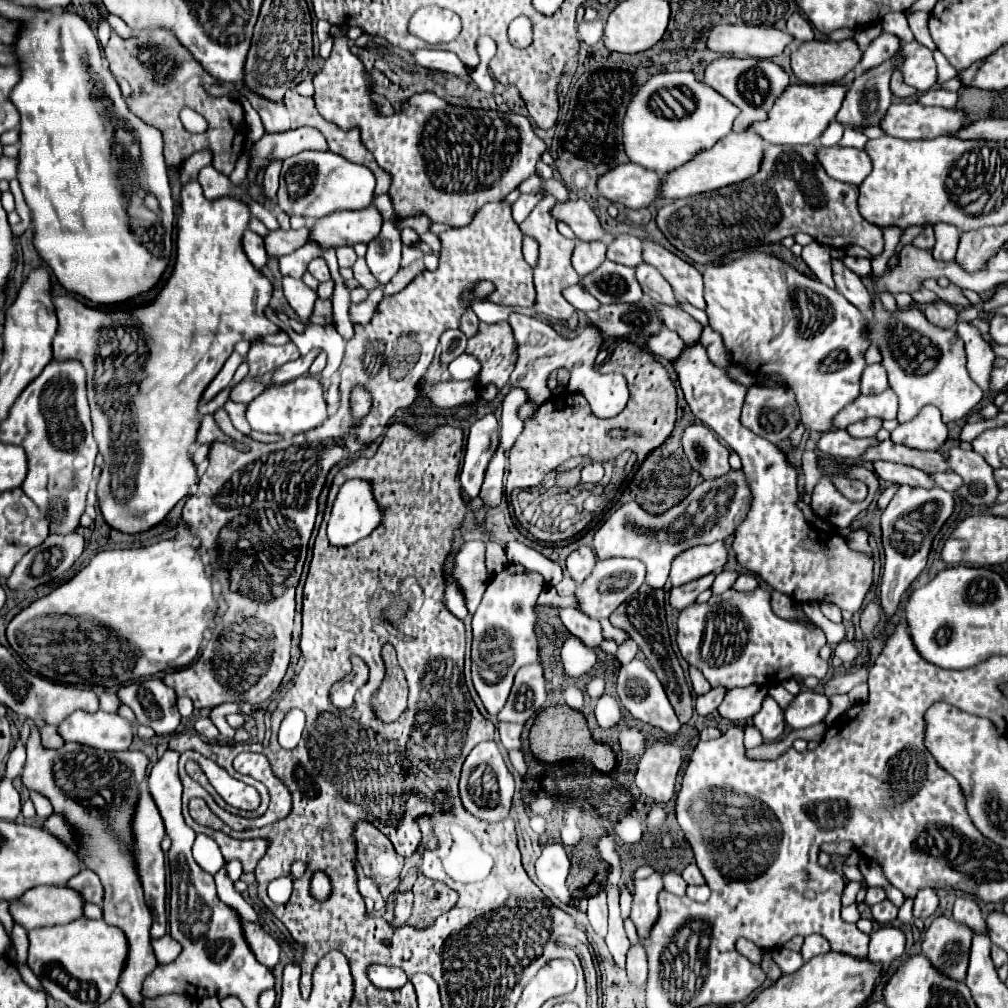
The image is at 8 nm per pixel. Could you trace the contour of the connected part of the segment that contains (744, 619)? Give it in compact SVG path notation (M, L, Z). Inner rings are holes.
M730 588L720 596L712 596L704 604L688 606L678 616L676 640L678 640L678 648L684 660L696 666L698 670L702 670L702 674L712 686L724 686L724 688L748 686L748 684L776 686L782 680L788 680L794 676L802 676L802 678L816 676L822 680L828 672L828 662L824 662L819 655L820 649L827 643L822 628L808 626L804 620L778 618L772 612L770 592L766 588L756 588L754 592L736 592Z

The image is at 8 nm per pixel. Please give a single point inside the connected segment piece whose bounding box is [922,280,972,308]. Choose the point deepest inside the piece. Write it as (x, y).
(953, 295)

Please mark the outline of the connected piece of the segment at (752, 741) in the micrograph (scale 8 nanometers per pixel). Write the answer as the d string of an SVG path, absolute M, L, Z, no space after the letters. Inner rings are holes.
M756 726L746 728L746 736L744 736L744 744L746 744L746 748L760 746L762 742L764 742L764 738L762 738L762 734L760 734L760 730L758 730Z

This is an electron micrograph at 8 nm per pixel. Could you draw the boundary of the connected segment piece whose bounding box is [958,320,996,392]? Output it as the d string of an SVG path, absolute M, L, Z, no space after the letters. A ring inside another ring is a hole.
M968 320L958 322L958 336L966 344L966 354L968 354L968 372L972 380L988 392L988 380L990 380L990 370L992 370L992 360L996 354L990 348L990 342L982 338L980 330L972 326Z

